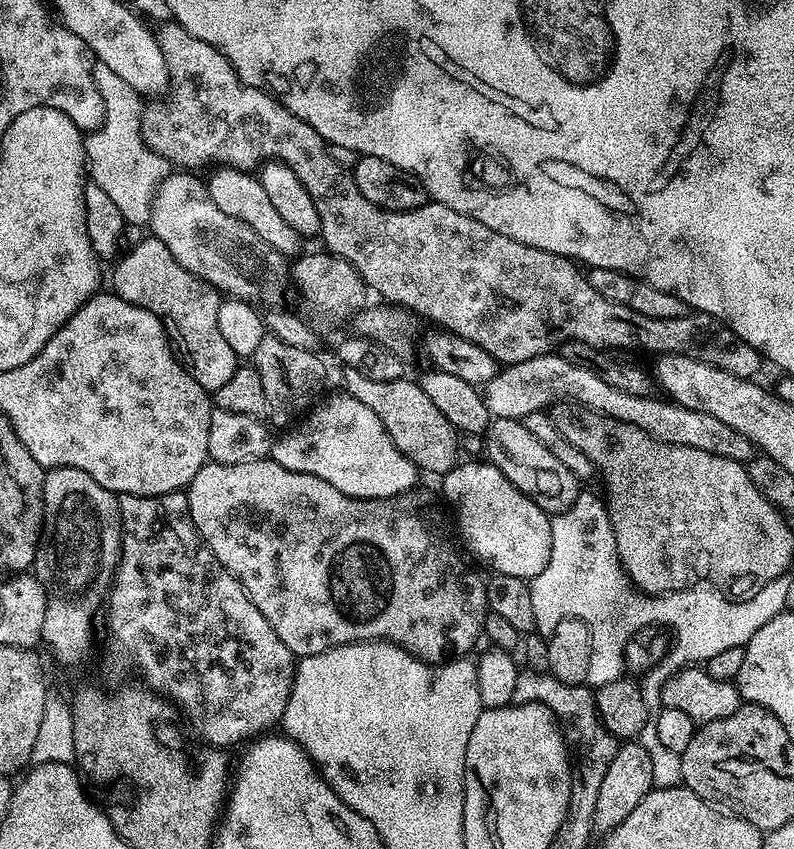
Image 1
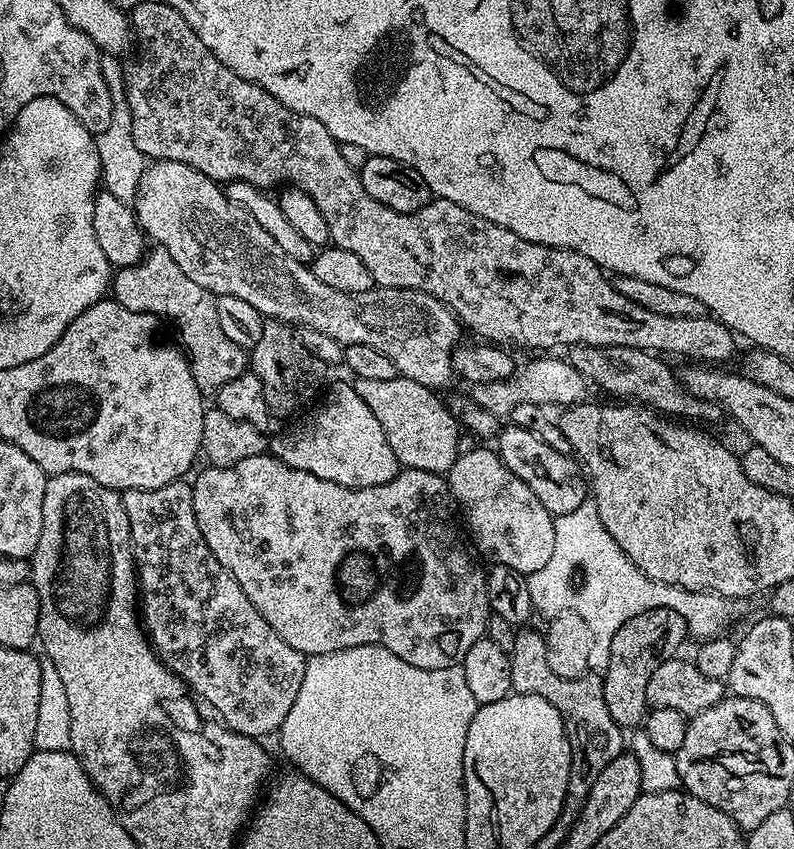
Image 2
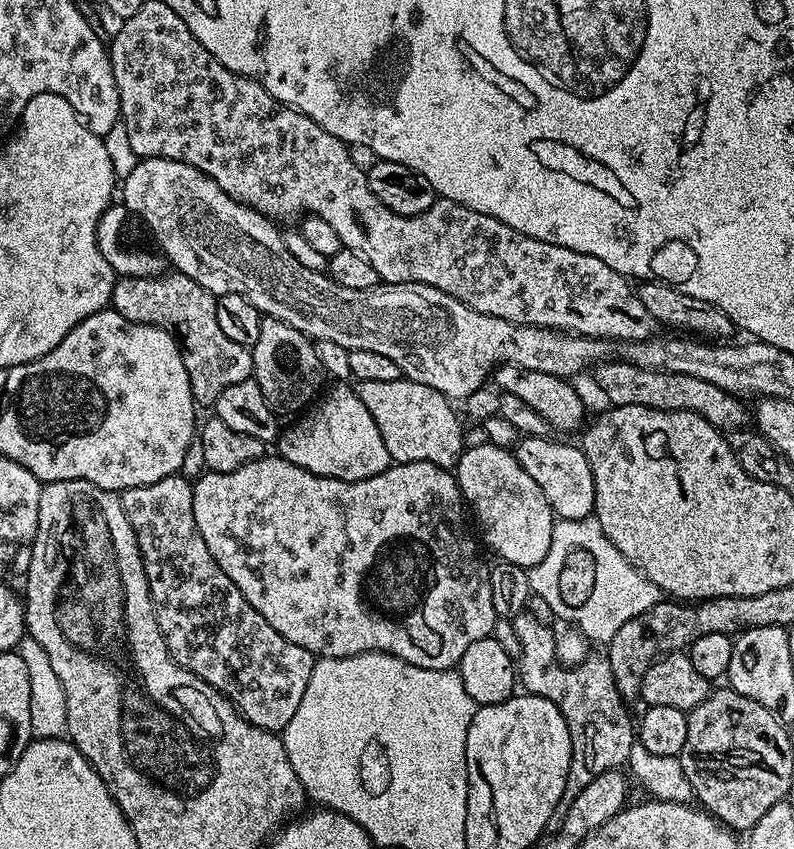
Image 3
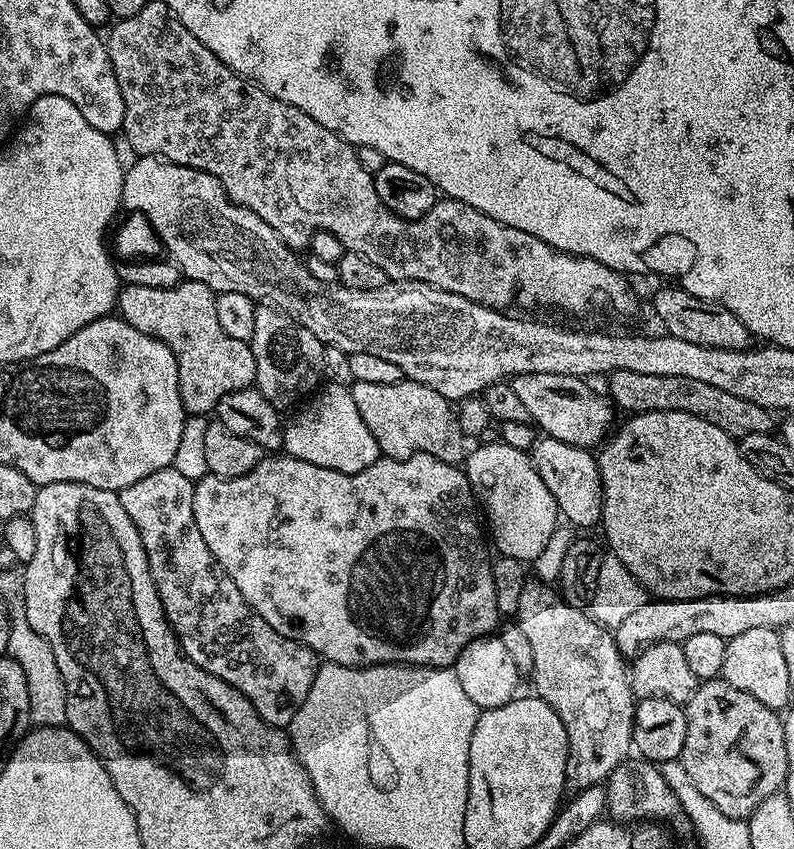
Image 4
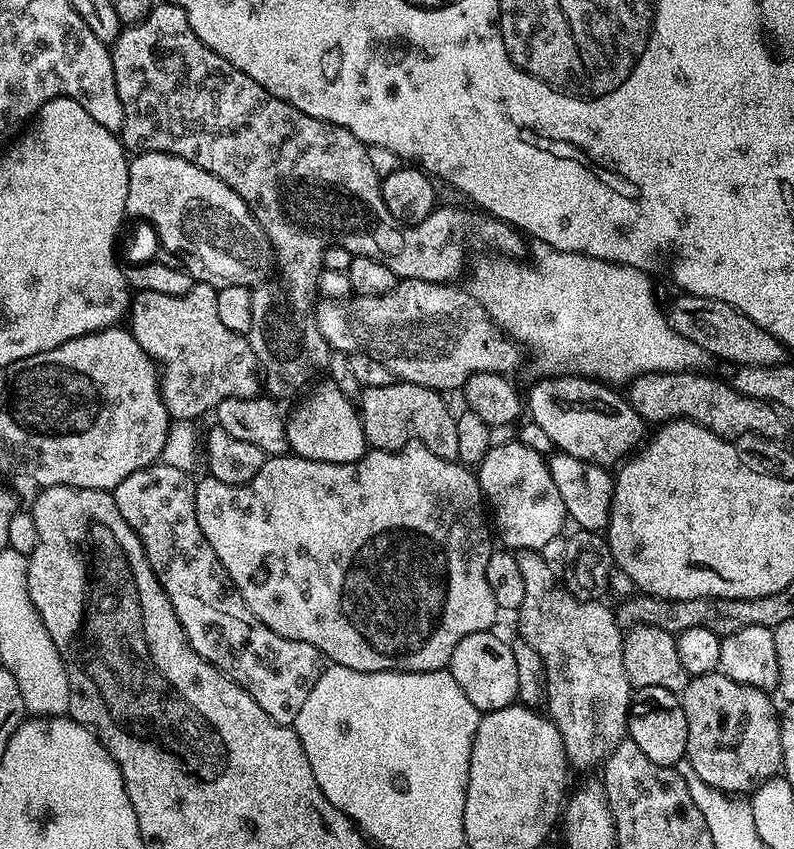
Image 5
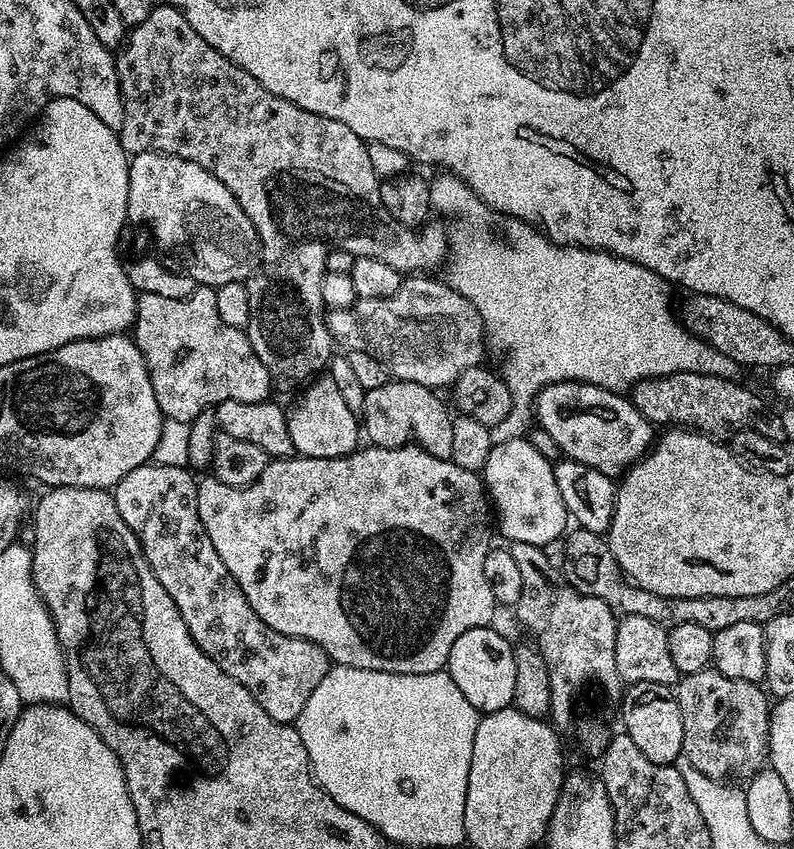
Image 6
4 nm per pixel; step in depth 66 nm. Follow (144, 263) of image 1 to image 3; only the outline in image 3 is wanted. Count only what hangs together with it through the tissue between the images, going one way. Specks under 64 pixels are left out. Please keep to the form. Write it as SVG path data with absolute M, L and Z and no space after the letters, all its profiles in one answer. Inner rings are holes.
M168 270L155 278L121 276L112 288L110 304L132 322L153 324L175 336L186 362L186 374L190 374L190 390L197 405L215 405L222 390L252 376L251 351L222 334L216 317L216 297L186 274Z

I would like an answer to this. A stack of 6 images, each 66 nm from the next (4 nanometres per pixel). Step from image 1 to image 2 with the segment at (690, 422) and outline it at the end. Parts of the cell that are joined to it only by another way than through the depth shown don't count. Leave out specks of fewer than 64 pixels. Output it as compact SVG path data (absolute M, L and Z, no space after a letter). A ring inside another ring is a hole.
M560 358L560 360L532 360L529 364L521 363L514 376L515 378L506 380L491 380L471 385L471 400L482 409L488 410L490 414L499 418L508 418L511 417L514 406L518 406L520 400L536 400L539 397L539 392L544 392L547 388L549 400L547 403L549 405L583 404L589 399L590 385L588 381L584 379L582 374L578 374L578 370L574 370L574 366L570 366L567 359L564 358Z

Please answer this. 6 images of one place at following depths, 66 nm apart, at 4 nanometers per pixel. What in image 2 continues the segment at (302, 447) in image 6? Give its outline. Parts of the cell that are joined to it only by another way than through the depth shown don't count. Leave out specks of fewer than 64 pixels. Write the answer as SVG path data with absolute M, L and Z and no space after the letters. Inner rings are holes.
M351 383L340 384L322 400L304 414L309 416L301 415L292 422L297 424L271 437L271 455L286 462L286 466L294 466L294 470L306 470L306 474L326 478L326 482L338 482L338 486L365 488L390 482L402 466L396 461L394 450L390 450L390 442L386 442L378 418L374 418L370 406L358 398L355 387Z

